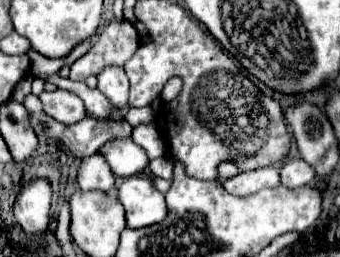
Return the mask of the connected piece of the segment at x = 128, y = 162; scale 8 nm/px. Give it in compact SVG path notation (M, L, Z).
M114 139L104 143L100 155L108 161L116 177L130 177L142 173L148 165L146 151L138 147L132 139Z

